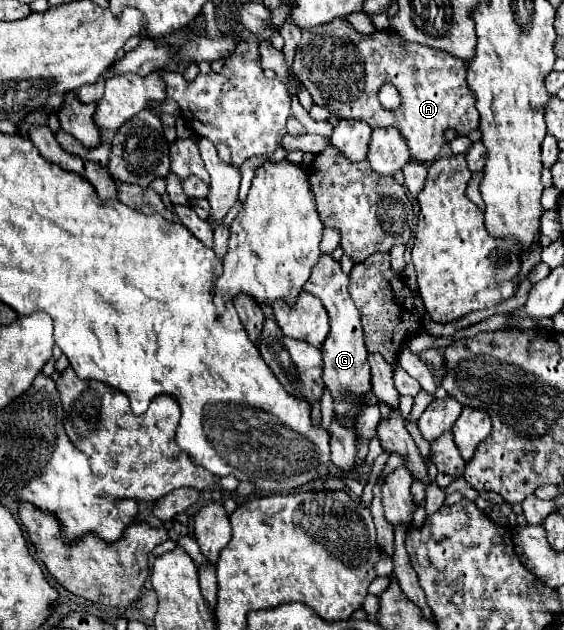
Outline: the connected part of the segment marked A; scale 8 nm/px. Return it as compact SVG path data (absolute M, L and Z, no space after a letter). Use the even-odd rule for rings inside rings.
M344 19L302 31L302 41L292 63L298 81L310 91L312 101L322 107L326 107L326 71L330 77L334 77L334 71L336 77L338 71L348 71L348 83L342 83L340 91L342 101L328 101L328 111L338 119L366 121L372 129L396 127L406 139L410 157L420 163L438 159L446 143L446 129L454 129L458 135L468 135L472 129L478 129L480 117L474 95L466 85L466 67L464 59L434 47L410 43L394 31L374 31L372 35L356 33ZM384 83L392 83L402 95L402 103L394 111L382 107L378 101L378 91Z

